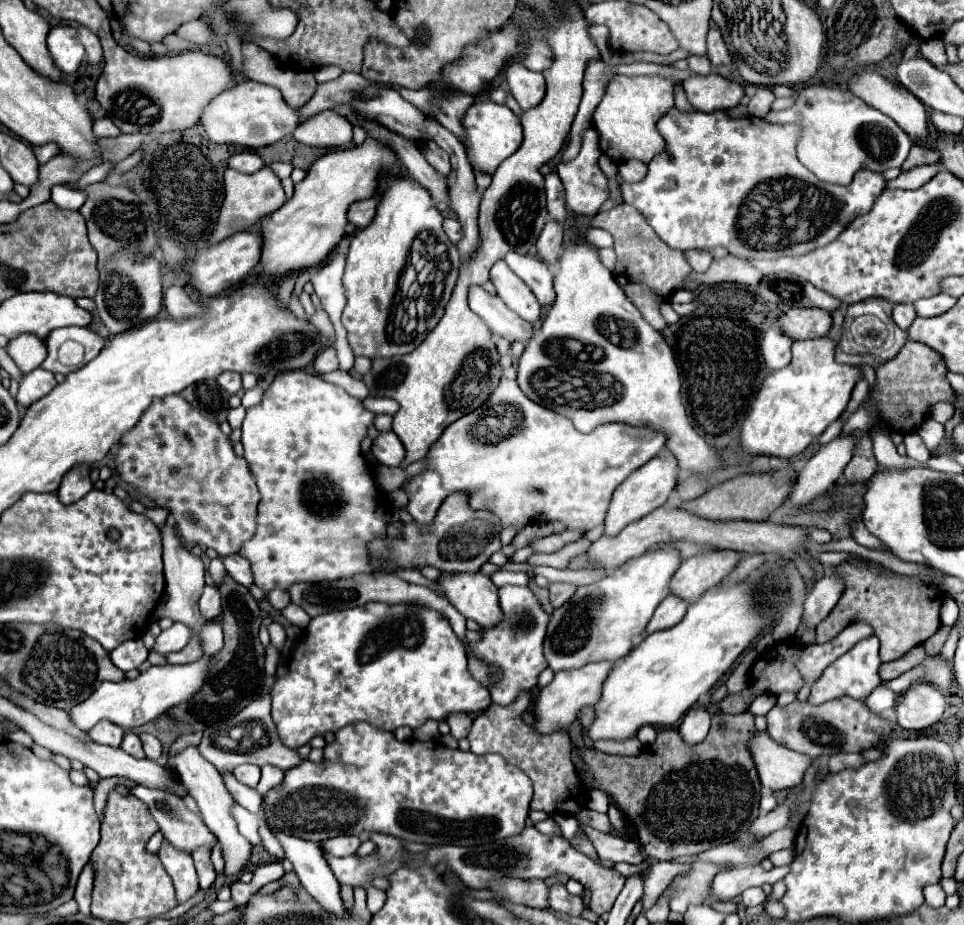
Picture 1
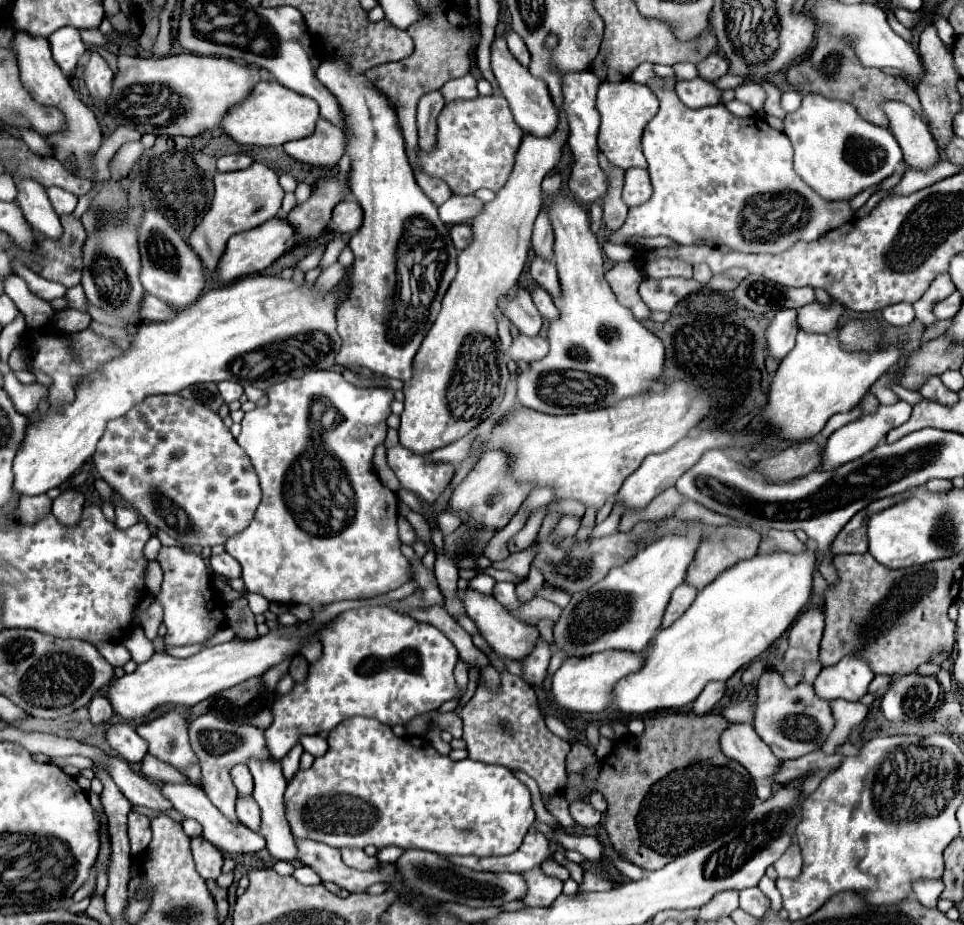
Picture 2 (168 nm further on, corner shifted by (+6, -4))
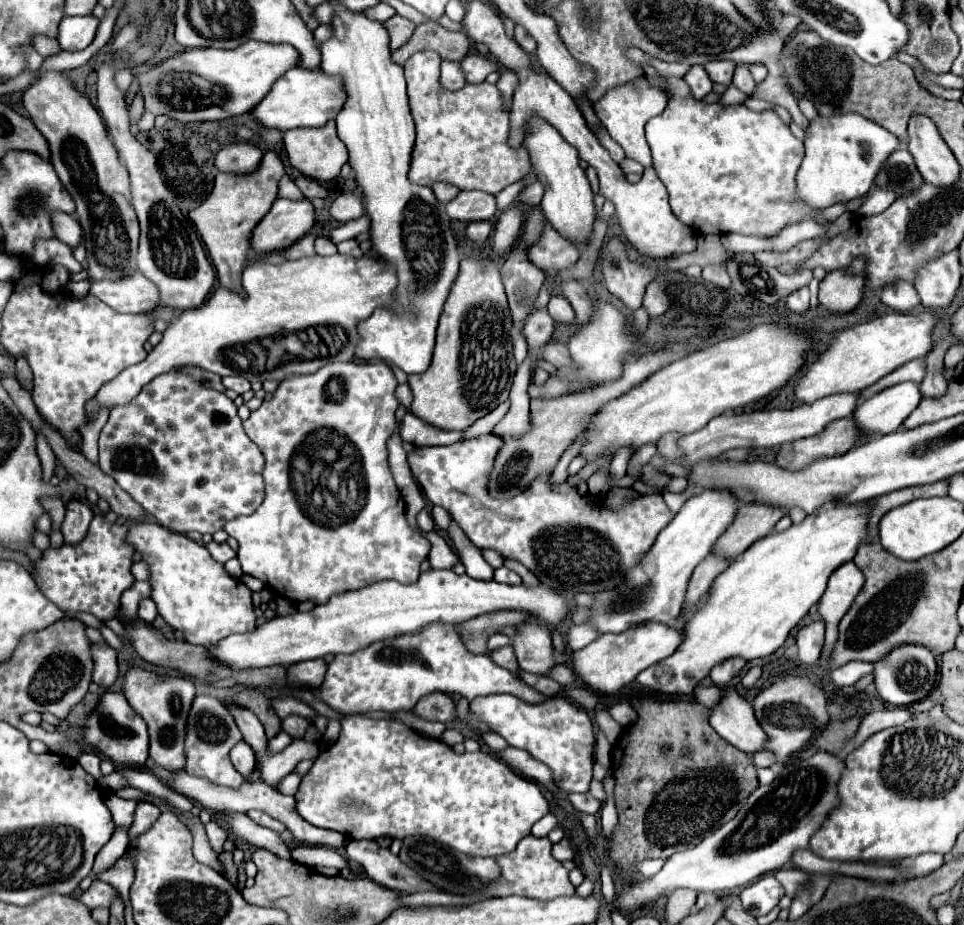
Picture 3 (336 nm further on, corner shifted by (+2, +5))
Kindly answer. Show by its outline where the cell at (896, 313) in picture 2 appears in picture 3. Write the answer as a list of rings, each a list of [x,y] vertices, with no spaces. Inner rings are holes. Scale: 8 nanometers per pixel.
[[[898,280],[898,284],[890,284],[890,288],[882,288],[880,290],[880,300],[894,308],[896,312],[908,312],[912,310],[916,304],[920,304],[920,298],[914,290],[912,284],[902,284],[902,280]]]

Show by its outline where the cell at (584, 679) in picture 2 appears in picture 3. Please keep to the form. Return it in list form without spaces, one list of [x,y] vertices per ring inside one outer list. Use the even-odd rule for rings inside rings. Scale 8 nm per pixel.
[[[658,622],[640,624],[640,628],[628,628],[622,634],[604,634],[586,648],[574,652],[574,672],[600,694],[616,694],[620,688],[628,686],[636,678],[636,674],[672,656],[680,646],[680,642],[682,642],[680,630]]]

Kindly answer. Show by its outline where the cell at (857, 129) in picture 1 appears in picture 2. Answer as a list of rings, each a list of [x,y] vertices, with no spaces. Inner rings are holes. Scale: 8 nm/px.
[[[802,93],[800,109],[788,113],[784,119],[784,133],[792,141],[794,147],[794,171],[824,199],[828,201],[844,201],[852,199],[866,187],[884,181],[902,165],[902,149],[894,135],[880,125],[864,121],[854,105],[846,101],[834,101],[822,97],[820,93]]]

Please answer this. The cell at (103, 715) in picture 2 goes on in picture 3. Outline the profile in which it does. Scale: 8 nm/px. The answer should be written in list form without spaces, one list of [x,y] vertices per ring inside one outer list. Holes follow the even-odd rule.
[[[90,644],[90,646],[92,646],[92,660],[94,660],[92,680],[102,688],[112,688],[112,684],[118,678],[116,650],[108,644]]]

